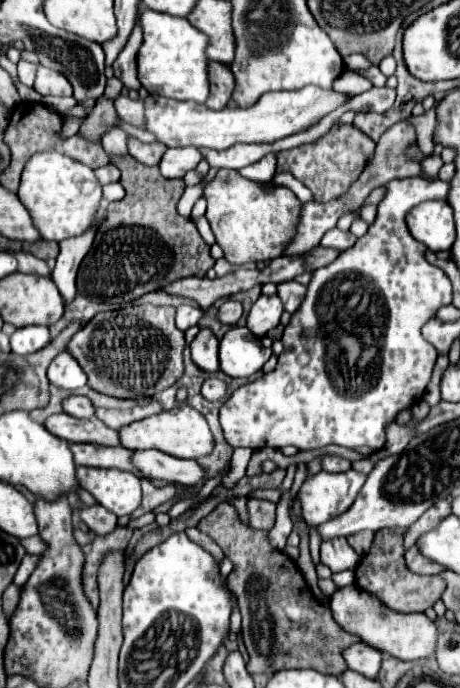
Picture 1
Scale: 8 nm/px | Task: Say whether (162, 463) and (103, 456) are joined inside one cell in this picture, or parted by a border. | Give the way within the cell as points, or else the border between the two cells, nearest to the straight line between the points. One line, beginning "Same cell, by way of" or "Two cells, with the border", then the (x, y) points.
Two cells, with the border (134, 451), (131, 463), (145, 477), (159, 478), (174, 484)

